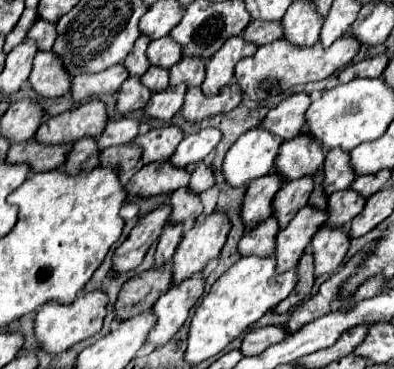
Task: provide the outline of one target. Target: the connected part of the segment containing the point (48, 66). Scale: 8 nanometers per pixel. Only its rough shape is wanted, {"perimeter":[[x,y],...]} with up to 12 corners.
{"perimeter":[[52,51],[36,53],[28,81],[40,97],[62,97],[70,75]]}

